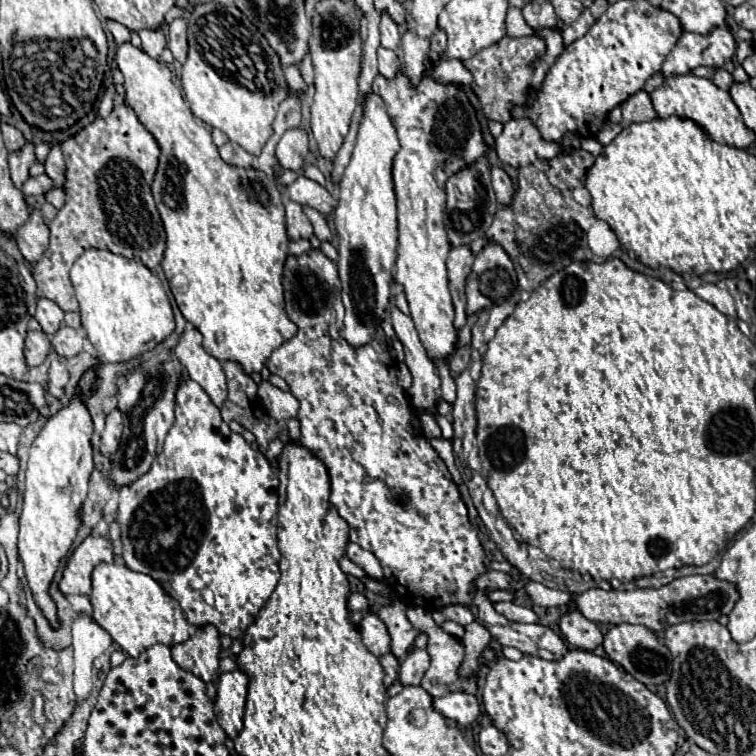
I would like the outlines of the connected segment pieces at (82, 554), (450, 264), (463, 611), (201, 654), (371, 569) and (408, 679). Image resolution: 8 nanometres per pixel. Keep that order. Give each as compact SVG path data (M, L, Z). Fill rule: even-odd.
M89 535L71 555L63 579L59 583L59 589L65 595L89 595L91 593L91 573L93 569L107 561L113 563L113 545L107 537L101 535Z
M459 245L451 247L449 259L447 259L447 271L449 271L449 289L453 295L453 305L455 305L455 327L461 329L467 323L465 315L465 281L473 265L473 251L469 245Z
M449 605L433 611L432 617L438 625L441 625L445 621L455 621L464 627L475 620L475 616L469 608L462 605Z
M215 627L195 631L189 641L171 649L173 661L205 683L217 683L219 679L219 653L221 645Z
M349 543L349 545L347 545L347 557L349 557L355 565L359 565L371 579L375 579L375 581L379 581L379 583L385 581L385 579L383 579L381 565L379 565L379 561L377 561L377 557L375 557L373 553L361 551L361 547L357 547L355 543Z
M411 651L409 657L401 663L401 669L399 669L399 681L403 685L419 685L425 671L429 667L429 655L427 651Z

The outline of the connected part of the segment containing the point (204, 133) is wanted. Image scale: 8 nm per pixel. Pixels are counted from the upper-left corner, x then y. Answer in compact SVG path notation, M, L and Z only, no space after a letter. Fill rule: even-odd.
M127 41L127 43L123 43L123 45L117 47L117 67L119 67L119 71L125 77L125 91L127 91L125 103L137 113L139 121L149 129L149 133L157 139L157 143L161 147L159 169L157 169L157 175L155 175L155 181L153 181L153 197L155 197L155 203L157 203L157 209L161 213L163 227L165 227L165 233L167 233L167 249L165 249L165 257L163 257L161 267L163 267L163 273L165 273L165 277L169 281L171 293L173 293L173 297L175 297L175 301L177 301L183 317L193 327L197 327L201 331L201 335L203 335L203 347L205 347L205 351L211 357L219 359L221 363L223 361L237 361L247 375L261 373L261 369L265 367L269 355L297 333L297 325L287 317L285 299L283 299L283 265L285 265L285 259L289 257L289 237L287 237L287 231L285 231L285 209L283 209L283 201L281 201L281 191L277 189L275 181L271 177L267 177L261 169L241 169L241 167L233 167L233 165L225 163L219 157L219 149L211 141L211 133L191 113L189 103L183 99L181 91L173 85L173 81L171 81L173 75L171 75L169 67L163 61L149 57L145 51L137 49L135 45L131 45Z

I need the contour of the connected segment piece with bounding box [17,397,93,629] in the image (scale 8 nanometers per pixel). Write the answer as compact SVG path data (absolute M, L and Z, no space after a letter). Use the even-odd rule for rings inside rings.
M75 397L71 399L69 407L61 409L45 423L29 449L17 545L33 599L53 629L59 627L59 619L57 605L49 595L49 585L61 565L61 559L69 553L81 525L79 511L87 497L87 481L93 471L91 433L93 421L89 417L89 411L83 407L79 397Z

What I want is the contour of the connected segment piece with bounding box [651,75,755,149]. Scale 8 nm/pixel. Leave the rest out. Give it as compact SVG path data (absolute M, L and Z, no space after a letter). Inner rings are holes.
M673 75L665 79L665 83L651 93L651 101L659 117L665 119L669 115L679 115L679 117L693 119L717 143L725 143L725 145L739 147L739 149L747 149L749 145L755 143L755 133L743 123L741 113L737 105L733 103L731 95L719 89L711 79L701 79L695 75Z

